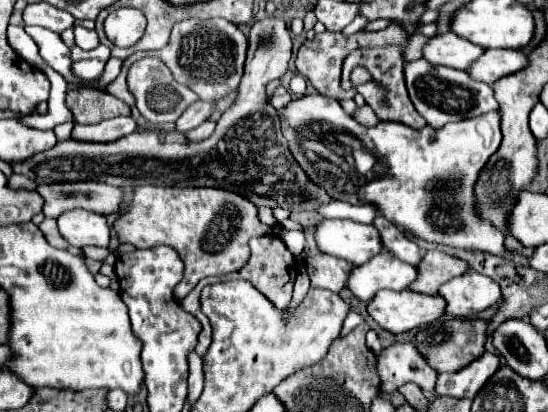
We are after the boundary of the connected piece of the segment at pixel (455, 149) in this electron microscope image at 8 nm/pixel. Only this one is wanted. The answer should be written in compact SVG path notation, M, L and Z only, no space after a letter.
M307 95L303 103L315 101L315 111L319 119L327 119L331 127L355 135L363 147L375 157L373 179L359 179L341 183L331 175L317 175L315 167L307 161L305 153L299 147L299 141L289 137L289 147L295 161L303 167L307 177L323 187L335 201L347 201L351 205L373 205L381 217L397 225L401 231L445 247L457 247L465 251L493 253L515 263L527 265L523 255L505 251L503 233L477 211L475 183L481 169L487 165L489 157L497 151L501 143L499 115L487 113L477 119L465 119L459 123L447 123L445 127L433 129L409 129L403 123L381 121L375 127L359 125L351 115L347 115L335 99L323 95Z

